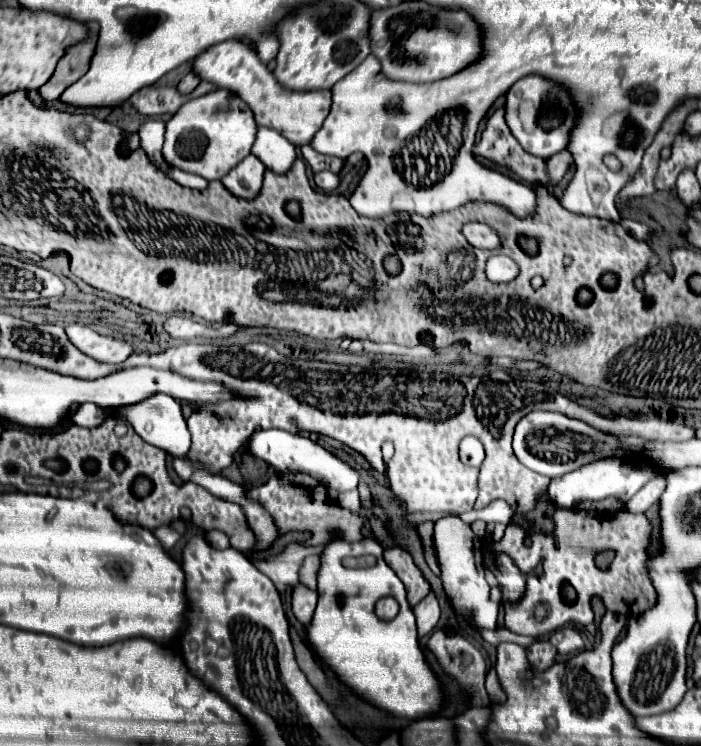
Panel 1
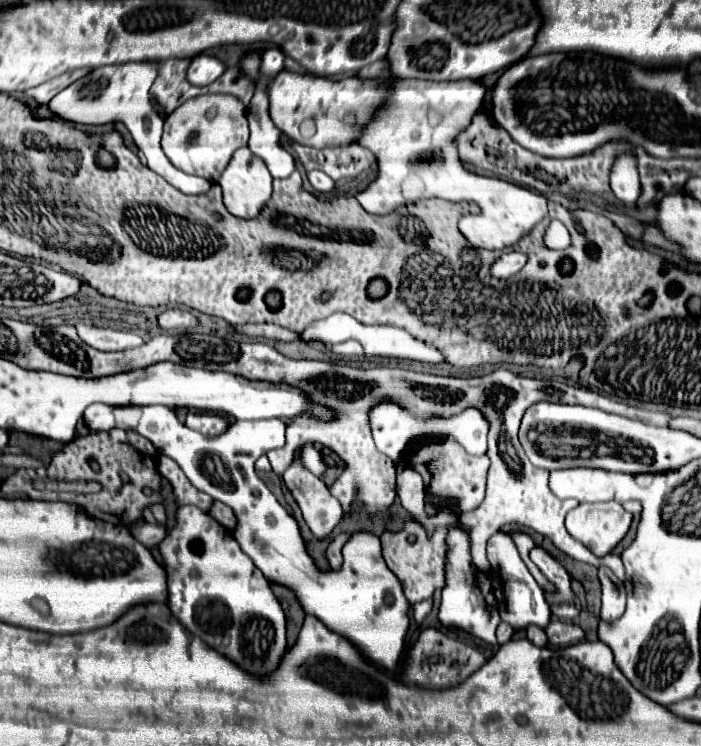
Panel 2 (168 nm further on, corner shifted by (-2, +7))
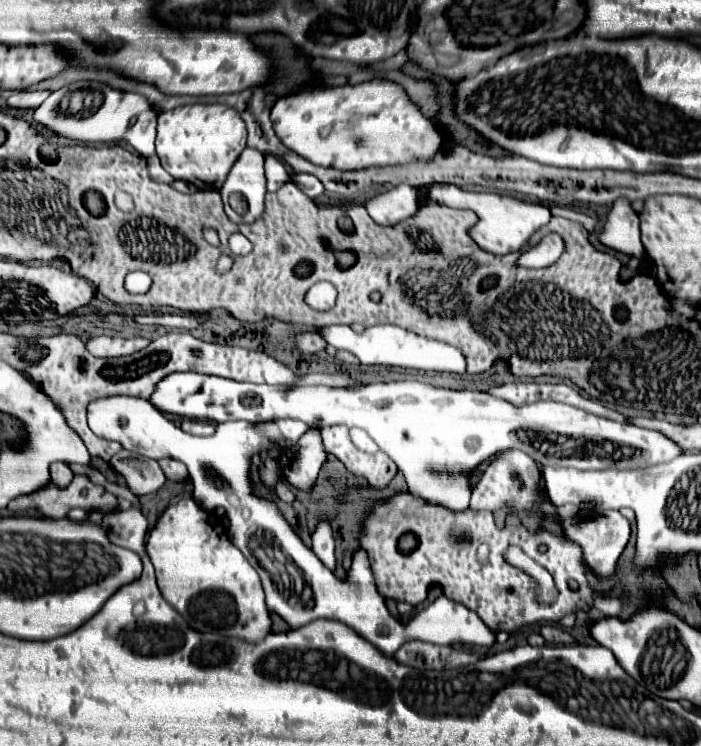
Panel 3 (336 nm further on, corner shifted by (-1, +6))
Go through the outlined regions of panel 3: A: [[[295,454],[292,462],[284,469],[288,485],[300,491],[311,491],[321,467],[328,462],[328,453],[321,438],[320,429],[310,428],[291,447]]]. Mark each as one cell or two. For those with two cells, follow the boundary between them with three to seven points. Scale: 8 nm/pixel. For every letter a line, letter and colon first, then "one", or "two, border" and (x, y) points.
A: one

